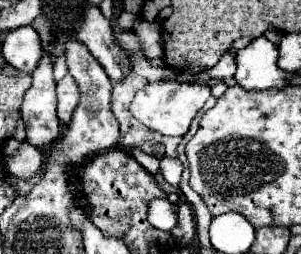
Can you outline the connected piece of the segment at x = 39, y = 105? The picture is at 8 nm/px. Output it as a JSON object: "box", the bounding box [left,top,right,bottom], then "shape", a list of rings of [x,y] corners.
{"box":[22,51,60,147],"shape":[[[44,51],[38,67],[32,73],[32,87],[24,95],[22,119],[26,125],[26,139],[34,147],[50,145],[60,131],[56,115],[56,81],[52,55]]]}

